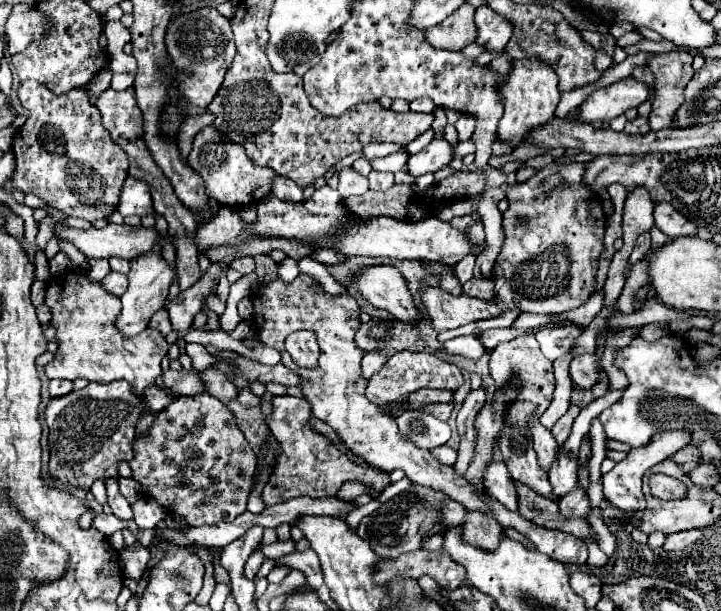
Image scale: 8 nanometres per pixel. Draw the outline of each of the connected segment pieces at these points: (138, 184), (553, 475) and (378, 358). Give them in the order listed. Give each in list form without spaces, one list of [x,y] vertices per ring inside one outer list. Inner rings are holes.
[[[128,176],[124,186],[122,186],[118,212],[122,216],[140,216],[140,218],[148,216],[148,214],[154,214],[150,186],[144,180]]]
[[[558,454],[548,476],[550,476],[550,484],[554,488],[554,496],[564,498],[566,494],[570,494],[572,490],[576,490],[580,486],[578,460],[568,458],[564,454]]]
[[[368,352],[362,358],[362,378],[370,378],[372,374],[376,374],[376,370],[380,370],[380,366],[386,362],[386,356],[376,354],[376,352]]]

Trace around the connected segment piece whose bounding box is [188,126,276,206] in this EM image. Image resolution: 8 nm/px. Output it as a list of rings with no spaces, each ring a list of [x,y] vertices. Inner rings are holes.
[[[206,126],[194,136],[188,164],[204,178],[206,194],[224,206],[246,206],[258,202],[270,192],[272,178],[276,176],[274,170],[252,164],[246,152],[240,150],[240,146],[236,146],[234,142],[228,142],[228,138],[224,138],[224,134],[220,134],[214,126]],[[198,154],[200,154],[200,166],[198,166]]]

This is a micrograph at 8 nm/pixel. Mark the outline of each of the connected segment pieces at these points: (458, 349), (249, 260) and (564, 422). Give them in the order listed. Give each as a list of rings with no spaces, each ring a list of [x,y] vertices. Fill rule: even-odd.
[[[460,336],[460,338],[452,338],[444,344],[444,350],[450,356],[462,356],[468,360],[478,360],[486,354],[486,348],[480,344],[480,340],[476,336]]]
[[[244,256],[244,258],[238,258],[238,260],[230,262],[230,268],[238,270],[240,274],[250,274],[250,272],[254,272],[254,258],[252,258],[252,256]]]
[[[570,406],[570,410],[568,410],[568,412],[554,424],[554,428],[550,430],[552,436],[554,436],[554,440],[556,440],[558,444],[562,444],[562,442],[568,438],[570,428],[572,428],[572,422],[574,422],[574,418],[578,416],[578,412],[580,412],[578,406]]]

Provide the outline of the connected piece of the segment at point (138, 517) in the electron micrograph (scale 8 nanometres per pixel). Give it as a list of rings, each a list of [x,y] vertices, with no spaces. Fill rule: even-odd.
[[[144,496],[138,502],[132,504],[134,510],[134,522],[140,526],[138,530],[150,530],[152,526],[156,526],[160,520],[166,518],[166,508],[160,506],[154,498]]]

